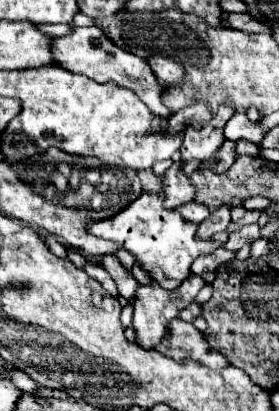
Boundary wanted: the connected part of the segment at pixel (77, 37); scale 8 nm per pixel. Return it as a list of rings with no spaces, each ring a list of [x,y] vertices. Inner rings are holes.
[[[76,28],[74,32],[54,38],[52,42],[52,60],[54,64],[58,64],[60,68],[74,72],[74,74],[82,74],[88,76],[96,82],[108,82],[114,80],[118,82],[118,86],[126,86],[132,88],[138,98],[142,98],[142,102],[146,102],[146,106],[150,106],[150,110],[158,116],[170,116],[172,112],[162,104],[160,96],[162,96],[162,86],[158,84],[156,76],[152,74],[148,62],[142,62],[142,58],[134,58],[134,54],[126,54],[124,50],[118,50],[118,46],[114,46],[110,40],[104,38],[104,34],[94,28]]]

